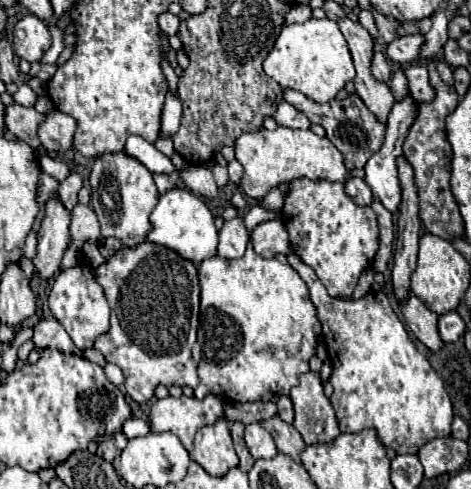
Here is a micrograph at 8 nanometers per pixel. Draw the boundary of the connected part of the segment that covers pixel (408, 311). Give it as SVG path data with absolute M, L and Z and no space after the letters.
M408 292L408 296L402 300L400 310L404 314L408 328L422 344L426 344L432 350L438 350L442 346L442 340L438 334L438 314L428 310L420 298Z

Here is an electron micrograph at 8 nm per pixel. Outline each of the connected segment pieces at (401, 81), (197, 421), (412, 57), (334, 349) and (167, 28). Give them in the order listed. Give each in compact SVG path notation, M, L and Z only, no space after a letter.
M404 70L394 72L394 76L392 76L392 80L390 80L390 90L392 90L392 94L394 94L396 100L398 100L398 98L404 98L404 96L408 94L408 80L406 80L406 76L404 76Z
M208 394L204 400L168 396L156 400L150 408L152 432L176 434L188 452L194 448L194 434L204 426L216 424L220 418L224 418L224 400L216 394Z
M412 34L412 36L402 36L396 38L392 44L388 44L386 54L388 58L392 58L394 62L406 66L418 60L418 50L422 46L422 34Z
M294 252L288 254L290 266L302 276L302 280L310 288L310 298L318 310L318 320L322 322L322 334L328 358L332 362L332 378L330 384L334 386L334 394L330 396L332 408L336 412L340 432L356 434L360 430L376 430L378 440L392 448L396 454L412 454L418 452L420 446L434 438L442 438L450 434L450 424L454 418L450 394L444 388L442 378L418 352L416 344L408 336L404 324L392 310L384 292L368 292L366 296L352 300L352 298L332 298L328 296L324 284L318 280L314 270L306 266Z
M166 12L166 14L162 14L162 16L158 18L158 24L160 24L160 30L162 30L162 32L166 32L168 36L172 36L172 34L176 34L178 28L180 28L180 18L174 16L174 14L170 14L170 12Z

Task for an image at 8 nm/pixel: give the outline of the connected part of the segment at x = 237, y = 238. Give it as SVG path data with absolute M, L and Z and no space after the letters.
M234 218L224 222L220 230L220 244L218 244L218 256L226 260L242 258L246 252L246 246L250 242L250 234L244 226L242 218Z

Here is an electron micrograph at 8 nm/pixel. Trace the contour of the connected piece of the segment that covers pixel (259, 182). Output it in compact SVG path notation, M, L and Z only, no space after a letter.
M278 126L272 132L262 128L258 132L242 134L236 142L236 160L244 166L240 186L244 194L254 200L262 200L280 182L290 182L296 178L332 180L332 182L348 180L344 156L328 138L320 138L312 130L292 130Z

